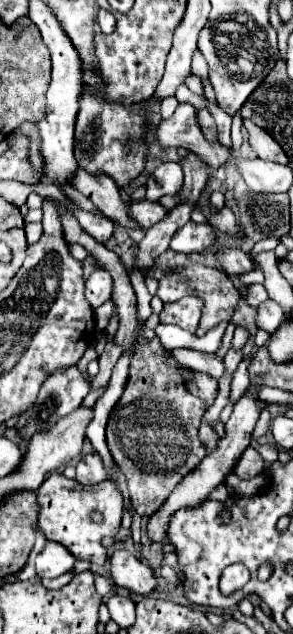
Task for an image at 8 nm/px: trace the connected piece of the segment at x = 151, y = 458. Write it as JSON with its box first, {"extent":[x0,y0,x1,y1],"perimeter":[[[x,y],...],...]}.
{"extent":[58,205,206,515],"perimeter":[[[58,205],[58,215],[62,217],[64,237],[68,243],[80,243],[94,259],[94,265],[108,271],[112,275],[112,301],[120,315],[120,327],[116,331],[116,345],[130,353],[130,375],[124,387],[124,393],[116,407],[110,413],[108,427],[106,427],[106,441],[116,465],[124,471],[130,491],[132,507],[138,515],[154,515],[166,497],[174,491],[174,487],[182,481],[186,473],[190,473],[206,455],[204,445],[198,441],[198,425],[206,411],[206,403],[194,397],[184,383],[192,377],[190,371],[180,371],[180,363],[176,363],[162,347],[160,339],[146,339],[138,337],[138,303],[136,293],[132,289],[130,277],[126,267],[122,265],[120,257],[108,249],[106,245],[98,245],[94,237],[90,237],[78,225],[78,219]]]}

